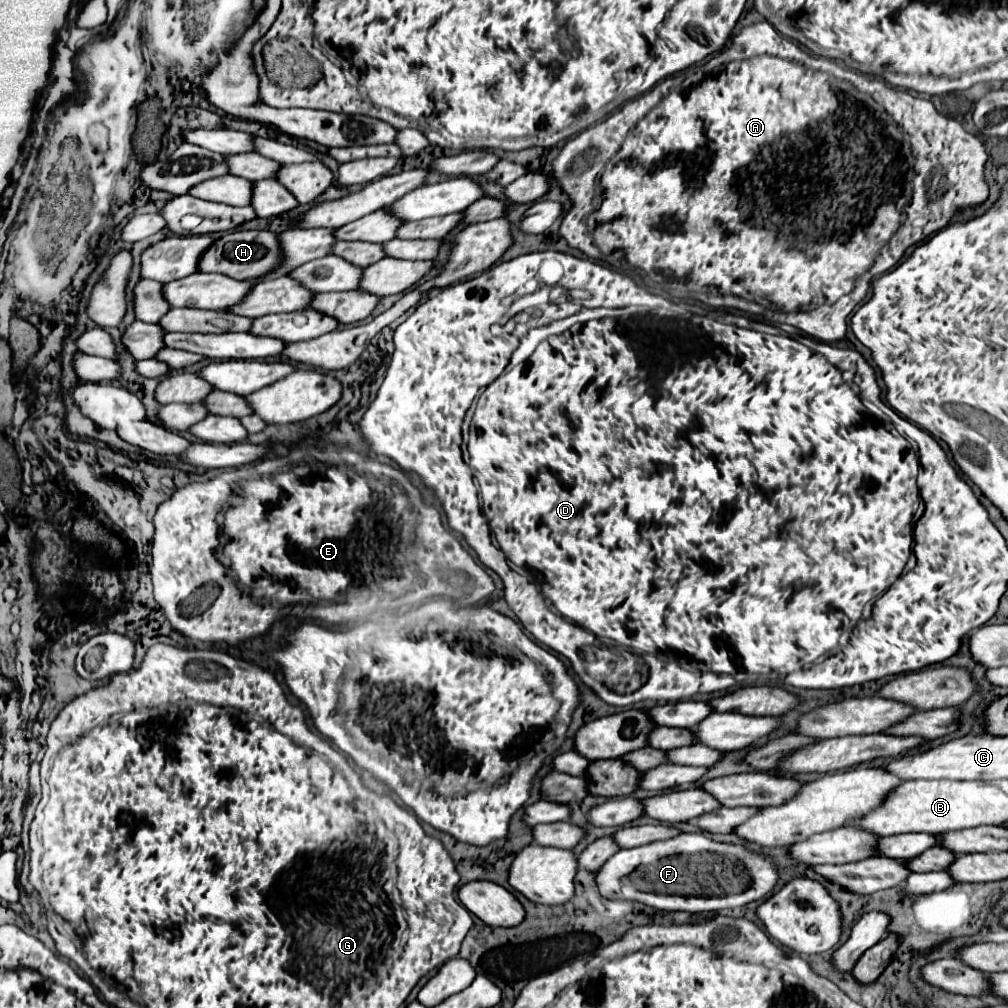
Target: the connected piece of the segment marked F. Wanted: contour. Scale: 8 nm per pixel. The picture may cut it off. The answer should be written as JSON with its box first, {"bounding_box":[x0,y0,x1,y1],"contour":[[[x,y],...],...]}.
{"bounding_box":[595,834,777,912],"contour":[[[679,834],[675,838],[657,840],[645,846],[615,852],[603,868],[595,872],[599,892],[611,900],[631,900],[651,906],[661,912],[717,912],[727,908],[745,906],[753,900],[763,900],[777,882],[777,870],[767,856],[749,852],[737,844],[721,844],[705,838],[703,834]]]}

